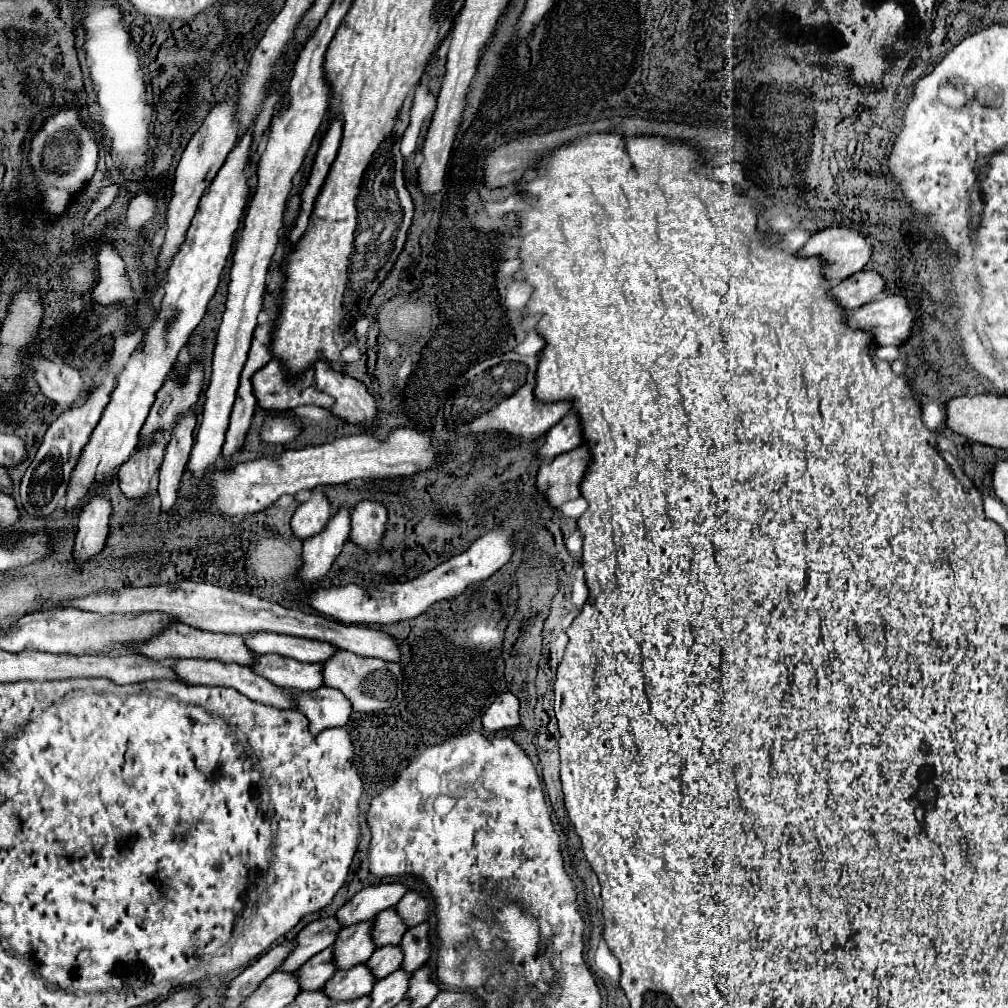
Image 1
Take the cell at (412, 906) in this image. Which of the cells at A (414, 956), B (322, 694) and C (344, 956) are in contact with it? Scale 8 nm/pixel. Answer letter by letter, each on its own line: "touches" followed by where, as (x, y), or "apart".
A: touches (417, 924)
B: apart
C: apart

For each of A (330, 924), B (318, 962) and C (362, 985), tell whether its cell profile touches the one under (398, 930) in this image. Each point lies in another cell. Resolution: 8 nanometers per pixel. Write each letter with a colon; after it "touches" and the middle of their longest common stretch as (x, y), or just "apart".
A: apart
B: apart
C: apart

